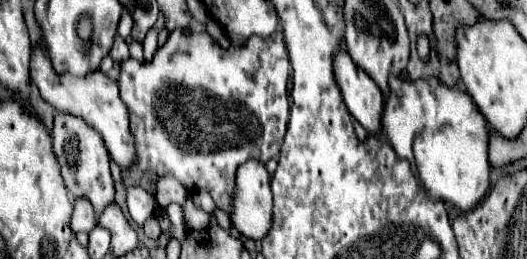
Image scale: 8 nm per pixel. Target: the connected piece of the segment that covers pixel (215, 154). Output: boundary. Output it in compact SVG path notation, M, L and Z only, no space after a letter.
M279 30L265 40L249 38L245 46L229 50L219 48L207 32L173 32L171 40L155 52L153 62L121 62L119 94L129 108L131 130L137 142L137 162L131 174L123 174L125 184L141 184L147 190L153 190L155 182L151 178L171 172L183 182L187 192L193 194L199 188L205 188L215 204L231 214L237 168L247 160L265 164L267 160L279 156L291 106L287 90L289 74L289 56L285 54L285 42Z

